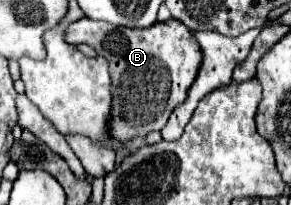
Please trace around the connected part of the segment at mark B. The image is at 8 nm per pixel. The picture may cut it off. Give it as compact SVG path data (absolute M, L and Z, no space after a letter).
M82 18L66 28L66 42L88 44L108 60L112 78L110 136L114 136L120 144L144 138L154 130L162 130L170 112L186 100L186 92L190 90L194 76L198 76L198 64L202 64L198 40L194 40L194 34L174 18L156 22L144 30L114 28L112 24Z

